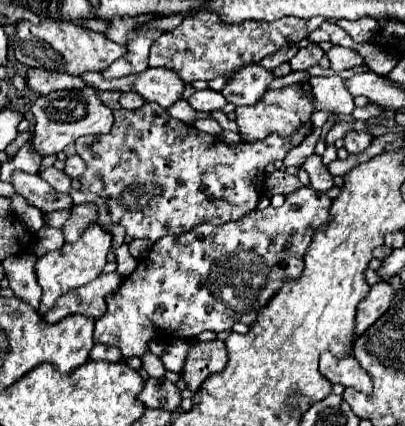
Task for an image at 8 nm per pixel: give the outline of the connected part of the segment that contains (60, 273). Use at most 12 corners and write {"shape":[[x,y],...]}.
{"shape":[[90,225],[80,241],[36,261],[38,313],[108,263],[112,235]]}

